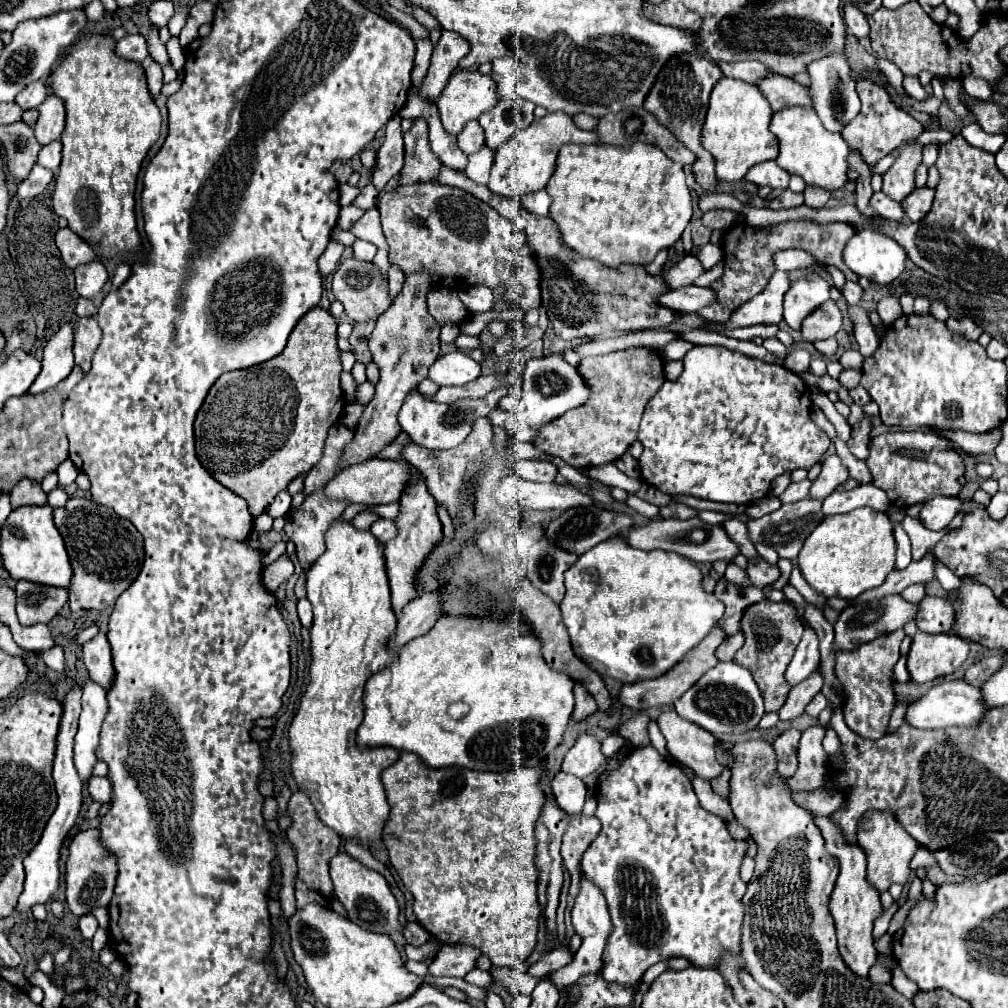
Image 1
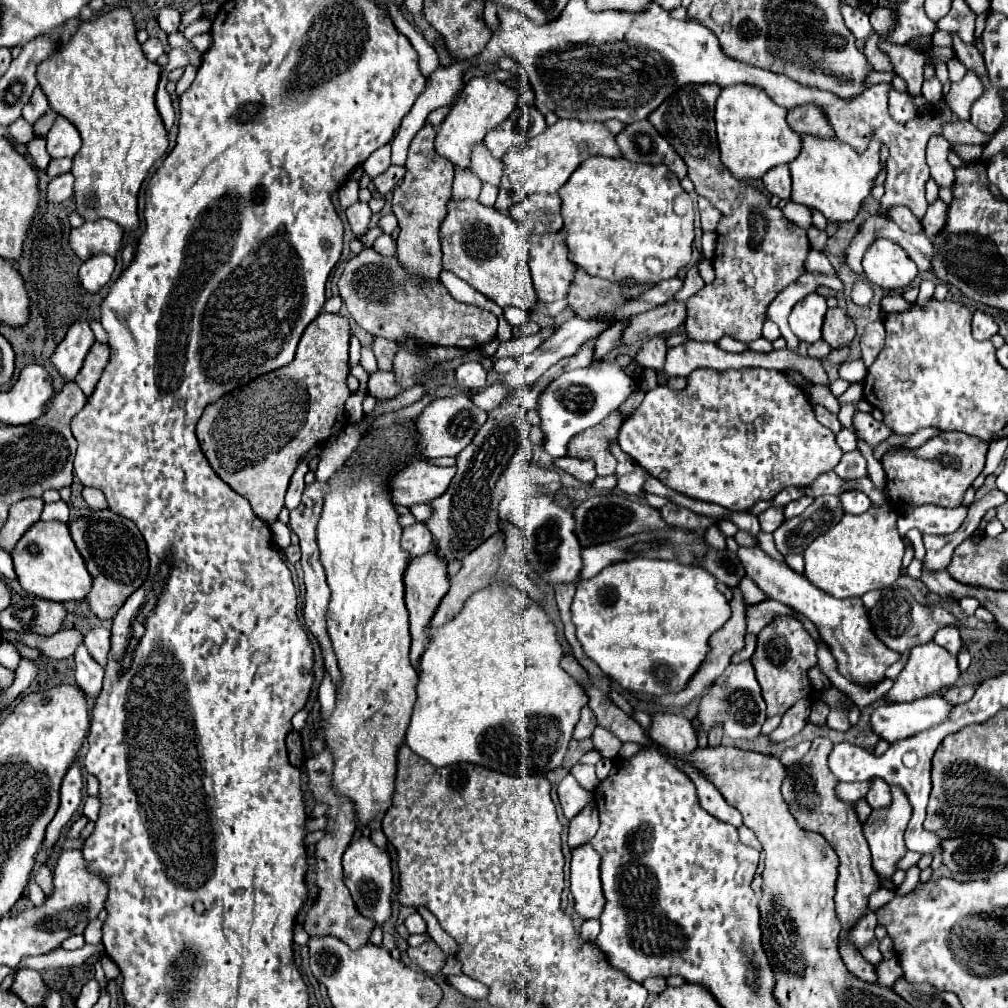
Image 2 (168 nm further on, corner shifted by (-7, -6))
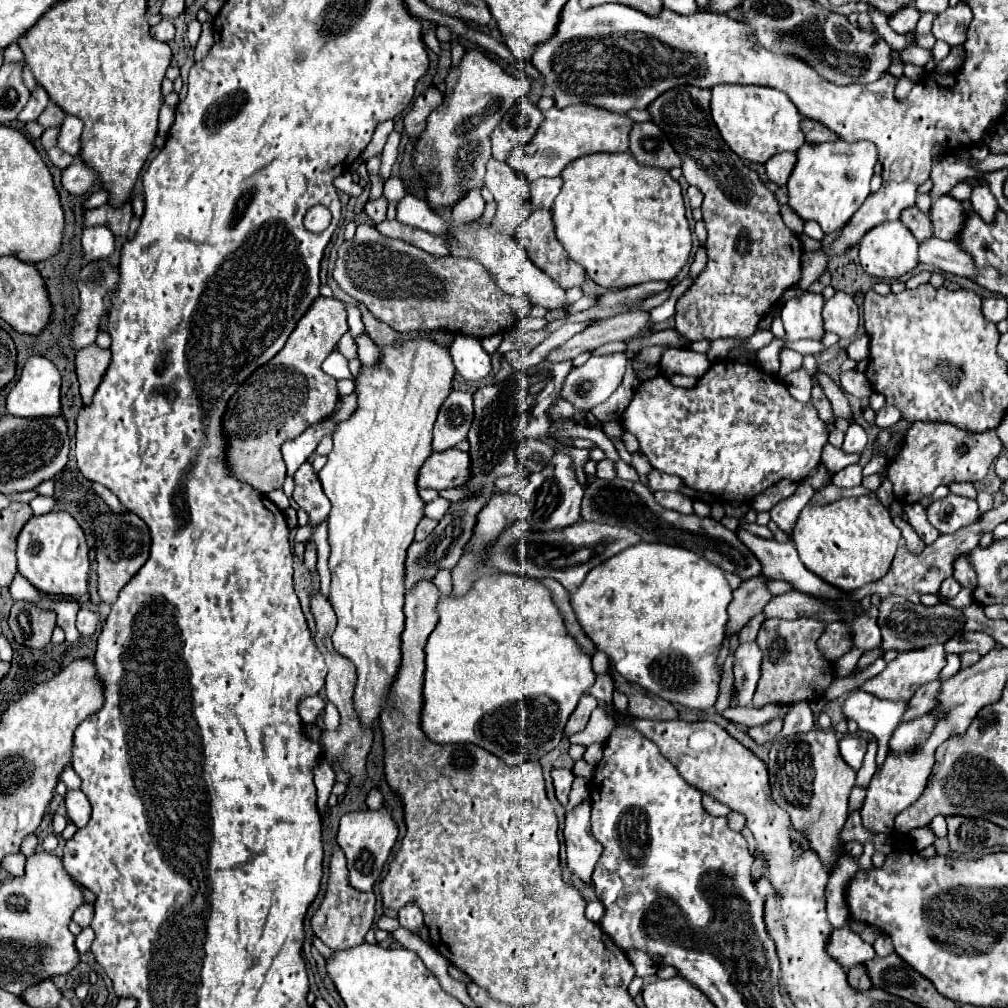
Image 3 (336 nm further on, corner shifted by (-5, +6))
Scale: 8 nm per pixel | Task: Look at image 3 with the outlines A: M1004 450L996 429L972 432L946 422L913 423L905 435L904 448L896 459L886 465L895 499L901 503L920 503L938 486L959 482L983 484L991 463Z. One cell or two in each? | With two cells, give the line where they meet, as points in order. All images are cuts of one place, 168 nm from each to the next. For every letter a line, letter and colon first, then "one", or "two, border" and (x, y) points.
A: one

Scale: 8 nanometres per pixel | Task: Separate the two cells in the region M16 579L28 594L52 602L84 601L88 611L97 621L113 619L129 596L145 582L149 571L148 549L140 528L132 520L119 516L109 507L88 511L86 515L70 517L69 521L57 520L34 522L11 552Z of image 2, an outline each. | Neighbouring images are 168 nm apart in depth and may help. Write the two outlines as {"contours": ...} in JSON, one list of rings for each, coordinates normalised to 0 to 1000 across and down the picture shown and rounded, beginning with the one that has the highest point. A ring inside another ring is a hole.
{"contours":[[[[108,503],[69,513],[65,518],[72,538],[90,570],[91,583],[84,599],[96,616],[112,614],[128,591],[144,577],[148,566],[147,545],[139,524]]],[[[39,515],[20,532],[11,552],[16,574],[28,589],[52,597],[85,596],[91,583],[90,570],[82,553],[78,551],[65,519]]]]}

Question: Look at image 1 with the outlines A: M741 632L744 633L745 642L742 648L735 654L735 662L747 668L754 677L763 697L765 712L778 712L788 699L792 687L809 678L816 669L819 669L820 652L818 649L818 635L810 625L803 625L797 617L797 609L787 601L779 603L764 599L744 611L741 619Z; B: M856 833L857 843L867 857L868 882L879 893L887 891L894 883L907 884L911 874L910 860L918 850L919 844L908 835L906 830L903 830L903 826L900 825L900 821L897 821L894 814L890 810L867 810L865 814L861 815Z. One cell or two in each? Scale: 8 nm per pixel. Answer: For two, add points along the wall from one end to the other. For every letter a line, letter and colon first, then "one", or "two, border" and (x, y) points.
A: two, border (806, 626), (784, 672), (785, 679), (792, 686)
B: one

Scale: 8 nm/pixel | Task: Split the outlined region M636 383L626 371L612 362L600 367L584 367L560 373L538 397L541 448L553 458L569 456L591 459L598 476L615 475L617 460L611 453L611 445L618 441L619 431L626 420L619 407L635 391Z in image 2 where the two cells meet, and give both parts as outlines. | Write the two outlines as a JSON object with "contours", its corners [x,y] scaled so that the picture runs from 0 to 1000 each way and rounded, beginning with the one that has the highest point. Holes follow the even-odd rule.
{"contours":[[[[603,359],[595,364],[579,364],[556,370],[537,388],[534,394],[534,410],[537,413],[537,444],[549,454],[562,452],[563,439],[566,434],[581,425],[594,421],[606,409],[614,406],[632,385],[631,377],[610,360]]],[[[612,406],[587,425],[570,431],[563,439],[562,452],[571,455],[586,455],[593,472],[610,471],[612,456],[606,449],[606,441],[612,438],[621,412]]]]}

